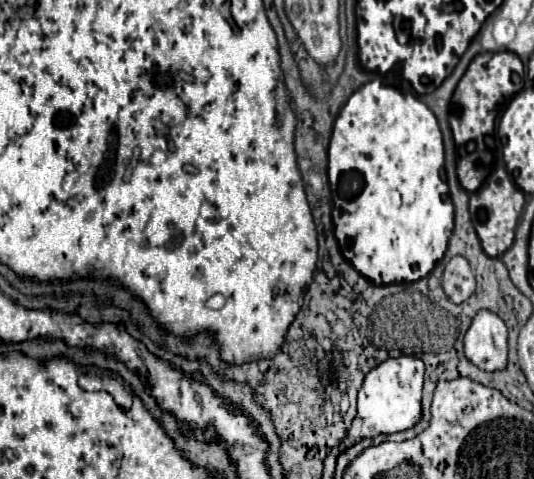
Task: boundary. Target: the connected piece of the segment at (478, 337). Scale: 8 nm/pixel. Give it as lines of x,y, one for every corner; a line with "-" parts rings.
481,310
465,334
465,356
485,372
505,370
507,338
505,322
497,314

